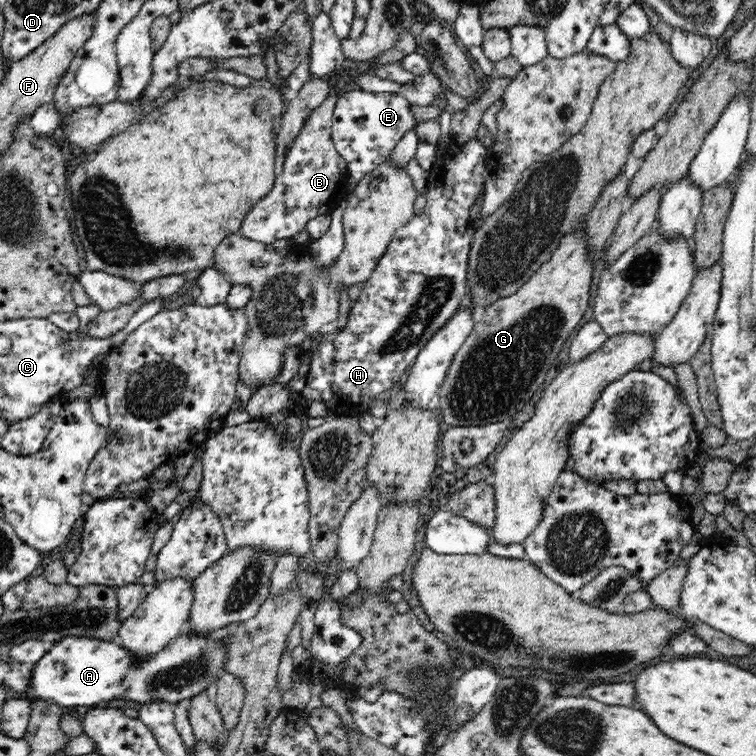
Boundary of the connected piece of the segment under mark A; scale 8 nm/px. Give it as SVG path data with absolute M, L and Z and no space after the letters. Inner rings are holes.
M180 634L168 648L155 654L145 661L138 661L136 657L120 647L113 640L100 640L92 636L64 636L56 640L50 650L43 654L34 664L28 684L29 699L44 699L63 707L106 705L110 700L134 700L134 702L150 702L150 700L165 700L175 705L180 700L190 699L194 694L207 690L212 682L217 680L216 674L222 670L222 662L226 660L226 647L222 641L217 641L206 647L208 637L204 635Z

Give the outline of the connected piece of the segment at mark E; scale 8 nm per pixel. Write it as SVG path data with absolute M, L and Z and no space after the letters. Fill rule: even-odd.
M350 89L340 94L333 110L331 138L338 154L347 162L349 190L362 180L362 176L382 164L404 134L417 124L409 100L399 92L372 93Z

